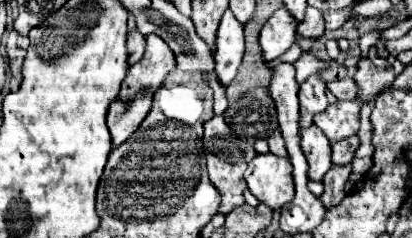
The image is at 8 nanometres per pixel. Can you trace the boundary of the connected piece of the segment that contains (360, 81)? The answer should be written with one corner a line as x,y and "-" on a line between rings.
361,57
359,65
357,65
357,73
355,73
353,79
355,79
357,85
359,85
359,95
357,95
357,99
359,99
361,103
365,103
367,99
375,97
381,89
389,87
389,85
393,83
393,79
395,79
395,73
393,73
391,69
387,69
387,71
377,71
377,67
371,63
369,57

